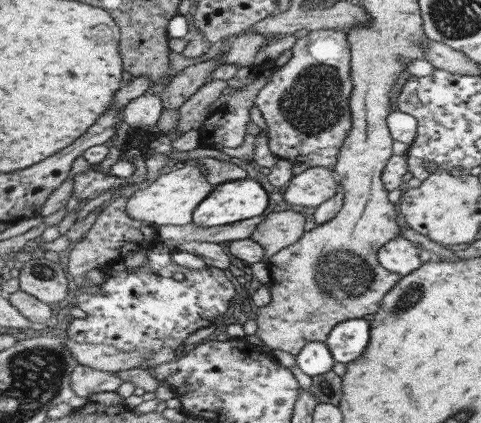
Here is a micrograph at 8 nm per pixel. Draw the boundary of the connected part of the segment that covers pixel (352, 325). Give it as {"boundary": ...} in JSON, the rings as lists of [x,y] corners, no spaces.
{"boundary":[[[360,318],[342,321],[336,325],[324,342],[333,361],[346,365],[364,351],[368,340],[368,323]]]}

